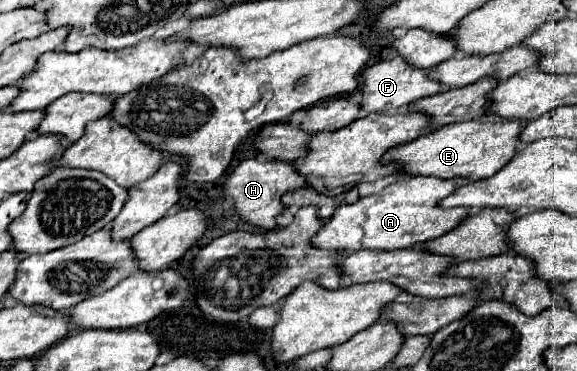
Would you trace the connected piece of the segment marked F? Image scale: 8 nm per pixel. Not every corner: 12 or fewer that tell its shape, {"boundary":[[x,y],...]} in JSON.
{"boundary":[[403,58],[361,72],[359,106],[391,114],[443,86]]}

